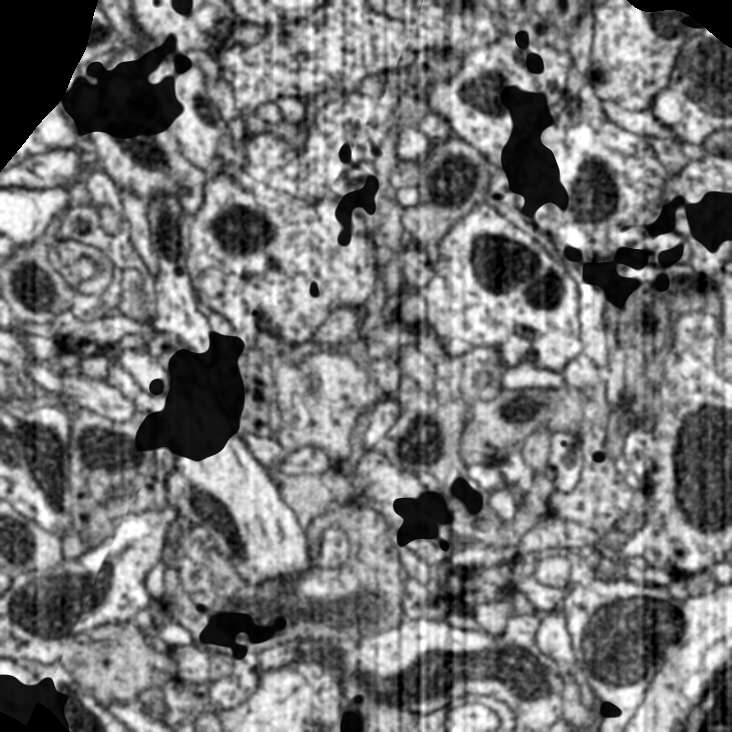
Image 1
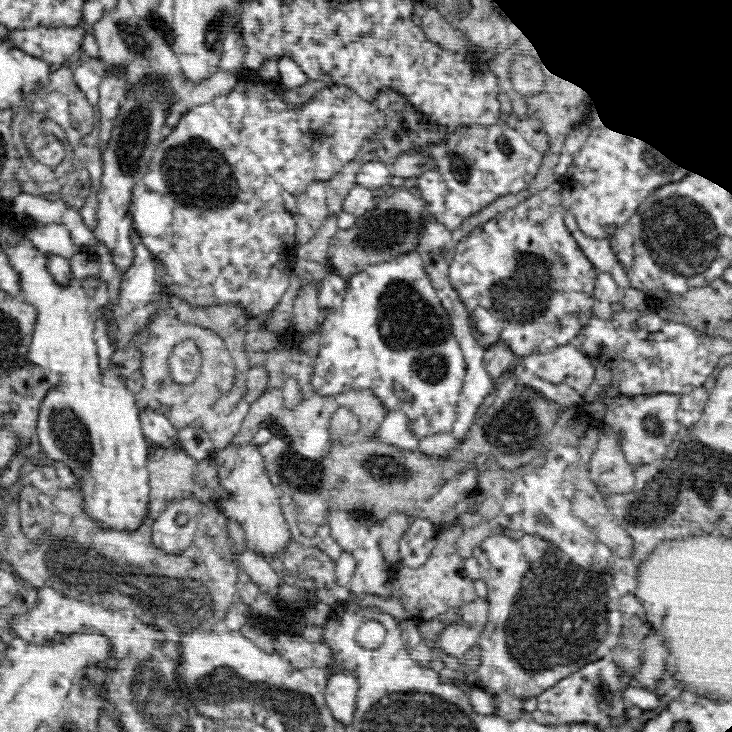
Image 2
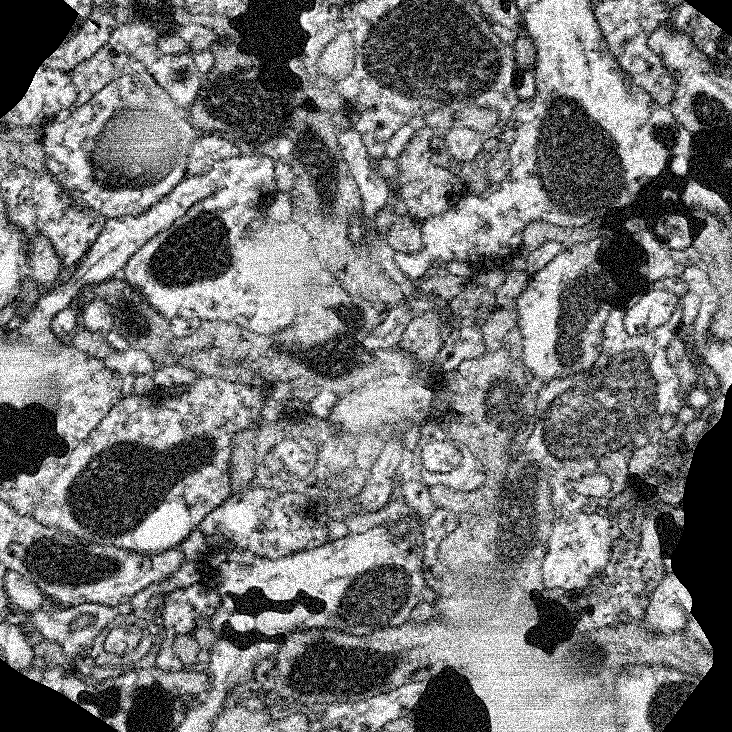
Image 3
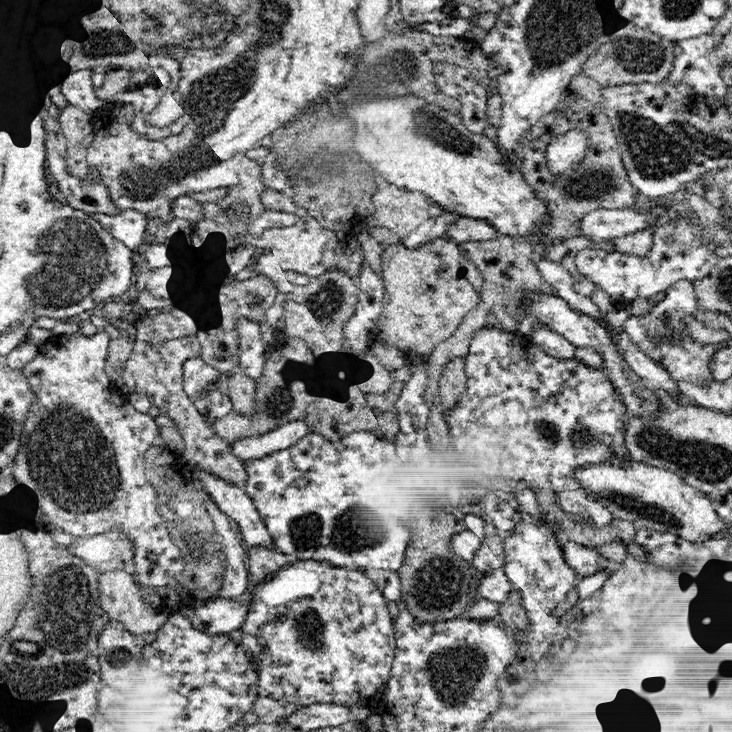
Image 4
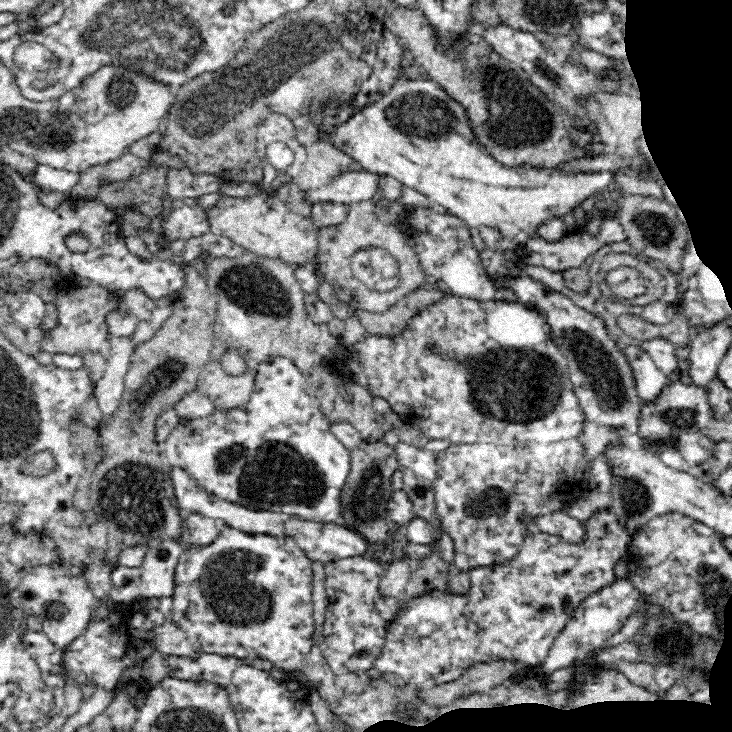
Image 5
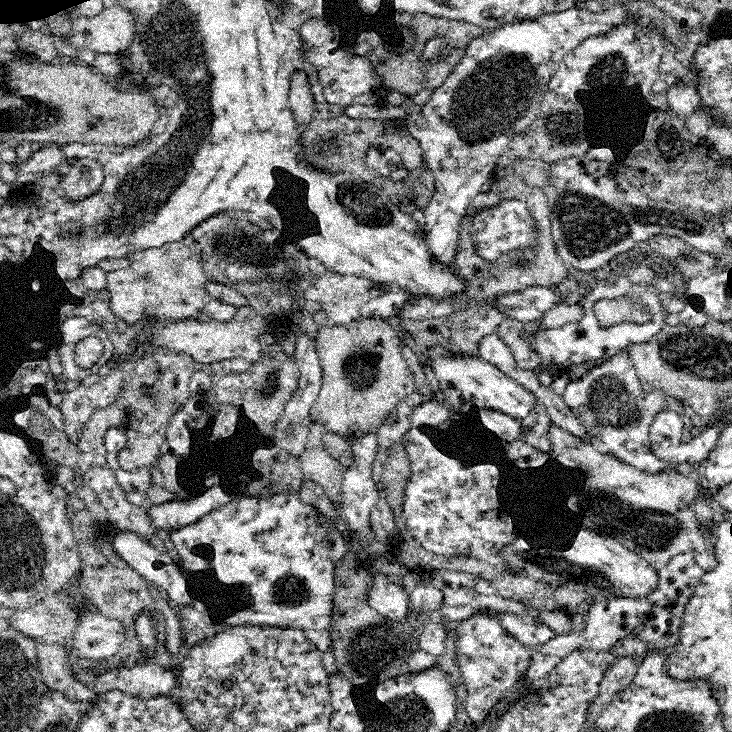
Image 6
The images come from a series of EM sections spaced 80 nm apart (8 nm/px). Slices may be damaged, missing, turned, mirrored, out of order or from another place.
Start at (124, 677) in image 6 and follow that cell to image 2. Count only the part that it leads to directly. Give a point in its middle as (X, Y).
(566, 362)

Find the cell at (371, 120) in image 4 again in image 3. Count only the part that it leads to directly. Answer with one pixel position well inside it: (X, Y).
(354, 585)

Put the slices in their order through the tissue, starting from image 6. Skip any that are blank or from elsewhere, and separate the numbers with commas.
6, 4, 1, 2, 5, 3

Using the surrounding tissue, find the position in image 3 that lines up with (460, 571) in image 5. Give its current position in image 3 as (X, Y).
(10, 328)

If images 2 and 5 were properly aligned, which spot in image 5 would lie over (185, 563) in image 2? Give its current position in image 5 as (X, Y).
(241, 131)

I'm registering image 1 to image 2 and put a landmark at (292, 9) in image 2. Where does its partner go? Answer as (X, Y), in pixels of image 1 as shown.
(261, 42)

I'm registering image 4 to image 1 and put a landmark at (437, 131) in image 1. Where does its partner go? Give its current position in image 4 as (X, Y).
(478, 614)

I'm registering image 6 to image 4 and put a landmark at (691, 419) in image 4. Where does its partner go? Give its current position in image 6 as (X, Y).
(637, 488)

